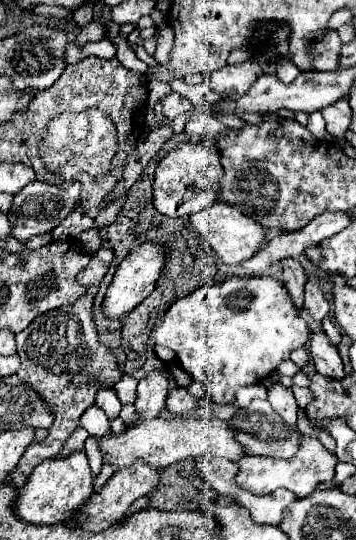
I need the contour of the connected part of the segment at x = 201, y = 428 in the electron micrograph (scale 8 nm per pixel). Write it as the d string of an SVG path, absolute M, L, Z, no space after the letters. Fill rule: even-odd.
M215 416L143 420L139 424L133 424L121 436L109 434L109 436L103 436L99 442L103 450L103 460L115 464L117 468L125 468L133 464L133 460L137 458L143 458L153 468L167 468L173 462L179 462L185 458L197 458L197 456L223 456L233 462L245 456L245 448L235 440L233 428L225 420L219 420Z

